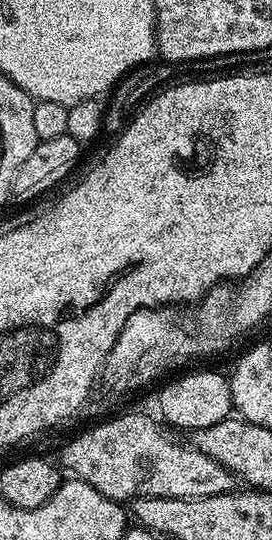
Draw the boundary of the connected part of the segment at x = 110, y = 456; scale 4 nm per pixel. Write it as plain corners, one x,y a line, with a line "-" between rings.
118,415
109,419
79,430
73,436
75,439
62,447
61,466
66,466
73,478
92,485
96,493
109,499
133,501
203,499
235,490
236,476
231,471
224,469
220,461
212,461
212,457
197,451
189,442
177,443
170,439
171,432
157,418

